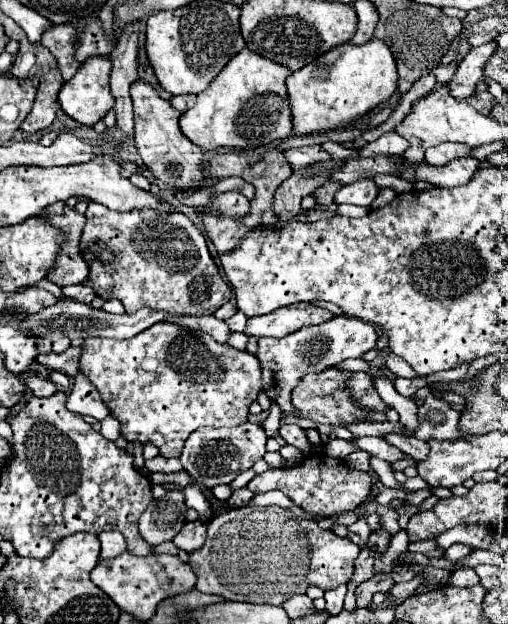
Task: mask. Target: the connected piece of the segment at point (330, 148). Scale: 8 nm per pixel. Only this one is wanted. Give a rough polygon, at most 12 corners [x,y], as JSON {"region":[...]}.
{"region":[[328,141],[322,147],[334,158],[357,159],[359,151]]}

